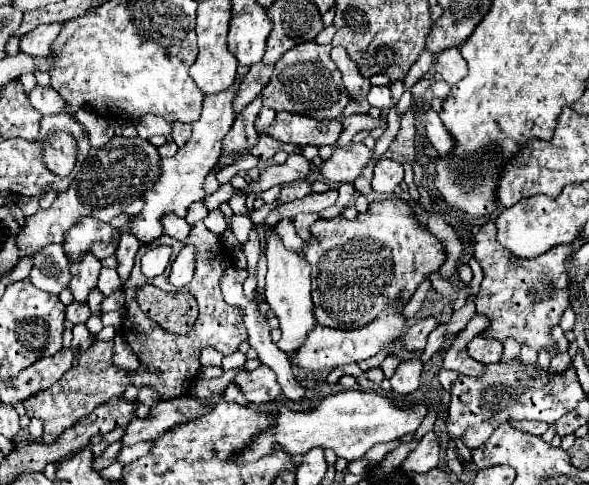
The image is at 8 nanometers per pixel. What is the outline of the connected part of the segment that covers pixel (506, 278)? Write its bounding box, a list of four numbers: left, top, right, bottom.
[474,221,572,351]

